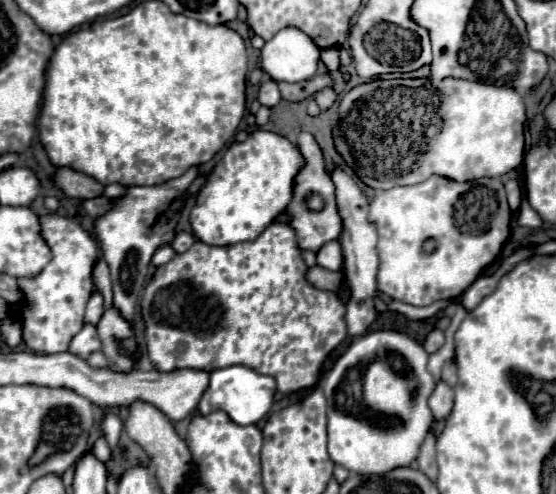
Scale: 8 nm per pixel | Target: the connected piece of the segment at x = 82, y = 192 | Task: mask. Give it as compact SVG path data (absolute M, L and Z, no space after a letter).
M57 168L55 170L55 176L53 176L55 184L71 198L95 198L95 196L101 196L103 192L103 186L89 178L87 174L81 174L77 170L69 170L69 168Z

